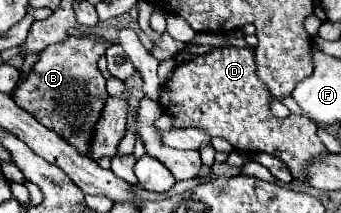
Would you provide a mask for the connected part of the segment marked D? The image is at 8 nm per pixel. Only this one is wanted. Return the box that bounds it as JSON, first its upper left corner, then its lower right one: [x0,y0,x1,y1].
[159,47,325,181]

